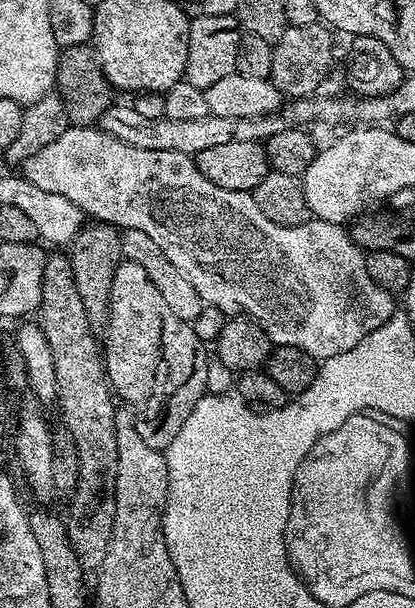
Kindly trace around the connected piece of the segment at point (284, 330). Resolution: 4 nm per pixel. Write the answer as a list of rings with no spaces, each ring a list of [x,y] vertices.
[[[69,125],[68,130],[62,132],[62,136],[58,136],[58,140],[54,140],[54,144],[46,144],[46,148],[42,148],[42,152],[34,152],[34,156],[30,156],[24,161],[22,175],[35,187],[42,188],[43,191],[55,192],[66,197],[71,204],[76,205],[78,209],[84,211],[85,215],[91,216],[95,221],[109,222],[110,225],[121,231],[146,232],[146,236],[150,236],[150,240],[154,240],[154,244],[158,244],[158,248],[166,256],[166,260],[170,260],[170,264],[174,264],[174,268],[181,270],[190,280],[190,284],[194,284],[198,296],[204,303],[217,306],[226,316],[244,315],[252,318],[268,333],[268,339],[276,346],[302,348],[302,352],[314,356],[317,360],[338,358],[340,354],[354,348],[354,344],[358,344],[358,340],[370,336],[370,332],[378,329],[394,313],[393,295],[378,288],[378,284],[374,284],[374,280],[370,280],[370,272],[366,272],[365,251],[354,244],[351,233],[343,225],[335,222],[323,222],[322,219],[313,217],[309,217],[308,221],[301,226],[274,224],[274,220],[266,220],[266,216],[262,216],[262,211],[258,209],[258,204],[252,199],[249,191],[218,188],[210,180],[206,180],[206,176],[202,176],[198,172],[195,161],[182,152],[154,152],[150,148],[134,148],[134,144],[126,144],[96,126]]]

